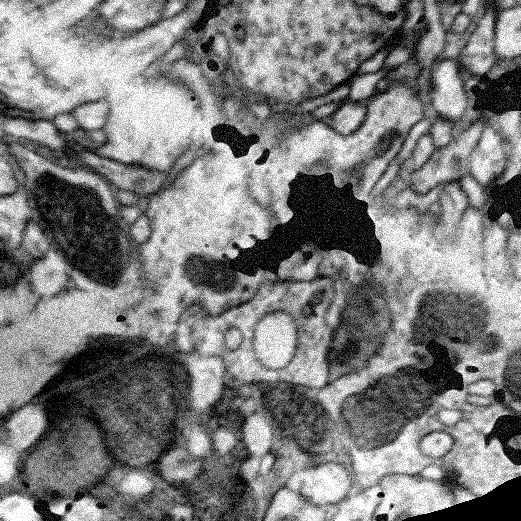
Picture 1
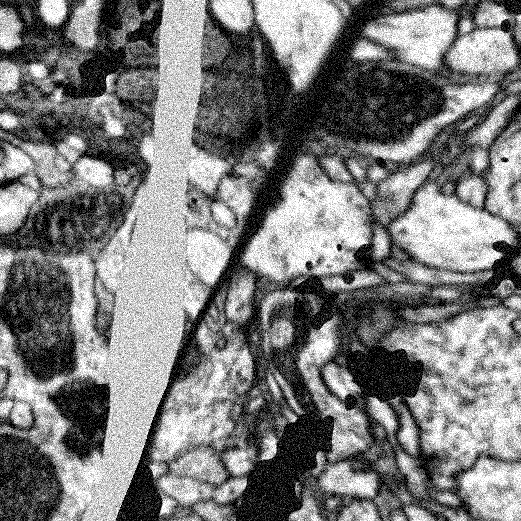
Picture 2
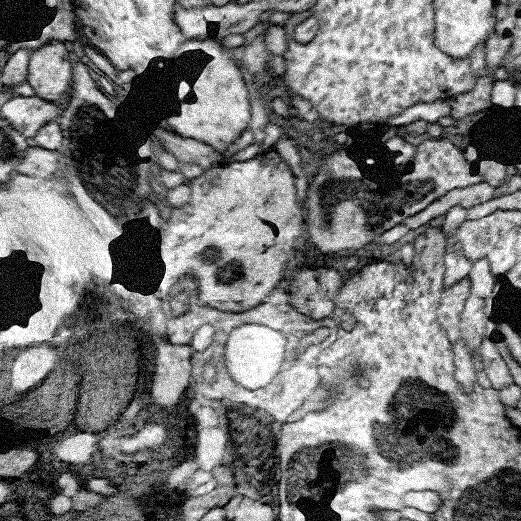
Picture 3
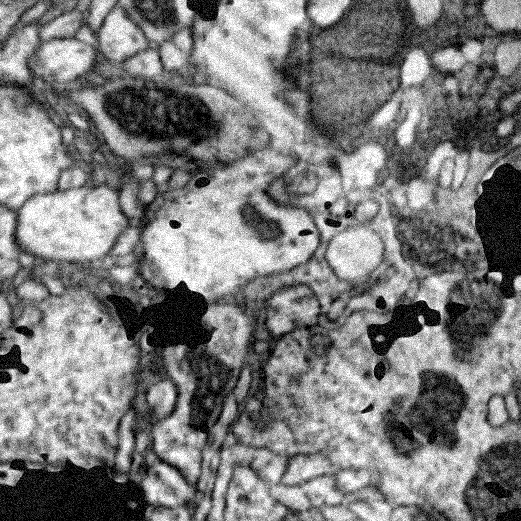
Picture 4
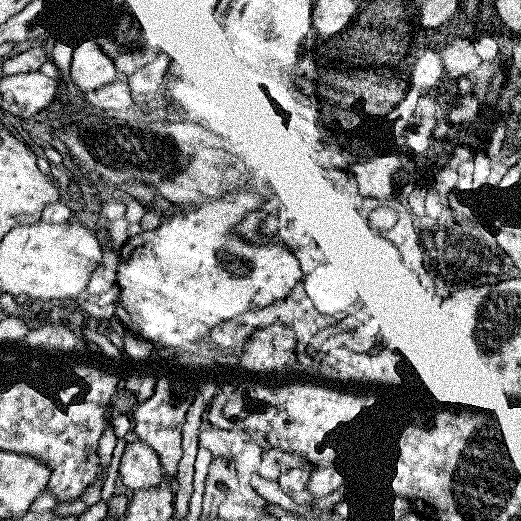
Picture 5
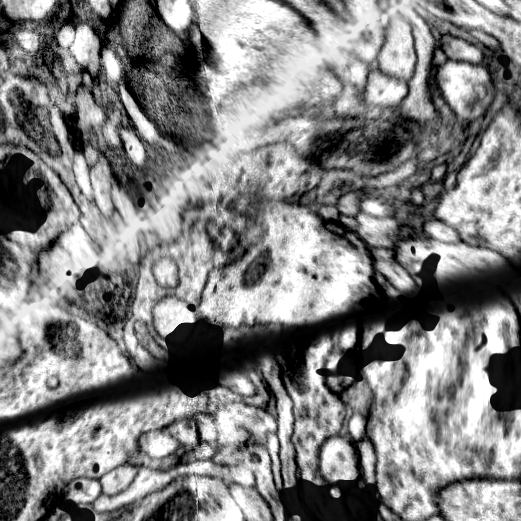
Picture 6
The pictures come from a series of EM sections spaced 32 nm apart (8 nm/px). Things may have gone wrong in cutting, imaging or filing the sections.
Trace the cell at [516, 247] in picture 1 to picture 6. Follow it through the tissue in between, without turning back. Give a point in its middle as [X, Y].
[114, 482]

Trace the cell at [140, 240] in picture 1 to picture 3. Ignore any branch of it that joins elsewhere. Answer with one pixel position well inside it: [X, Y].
[177, 196]

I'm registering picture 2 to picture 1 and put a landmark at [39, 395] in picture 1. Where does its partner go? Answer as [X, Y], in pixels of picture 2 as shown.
[260, 29]

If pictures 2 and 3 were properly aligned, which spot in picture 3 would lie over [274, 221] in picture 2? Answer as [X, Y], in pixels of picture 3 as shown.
[235, 250]

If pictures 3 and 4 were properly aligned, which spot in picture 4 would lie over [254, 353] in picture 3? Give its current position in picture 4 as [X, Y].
[355, 253]

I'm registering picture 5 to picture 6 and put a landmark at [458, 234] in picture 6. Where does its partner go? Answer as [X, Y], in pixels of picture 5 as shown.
[43, 212]

